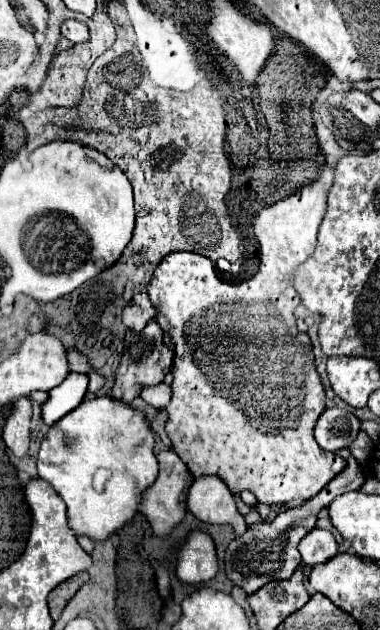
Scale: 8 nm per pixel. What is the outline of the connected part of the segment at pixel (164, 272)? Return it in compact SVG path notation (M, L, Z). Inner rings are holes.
M325 162L313 184L303 186L281 202L265 206L255 218L255 234L263 234L263 252L269 242L271 254L267 254L267 260L261 262L253 278L239 284L225 284L217 278L217 270L209 258L191 252L175 252L155 268L147 286L147 294L157 308L157 322L169 332L175 346L171 368L173 394L165 408L165 430L175 454L195 478L205 474L225 478L233 494L251 490L263 504L309 500L347 466L341 456L331 452L325 454L313 438L317 418L327 408L325 390L315 368L311 340L305 332L299 336L301 332L297 330L293 314L301 302L293 286L293 270L315 250L317 230L327 208L327 190L331 188L333 174L335 164ZM211 388L219 390L219 394L211 394Z

